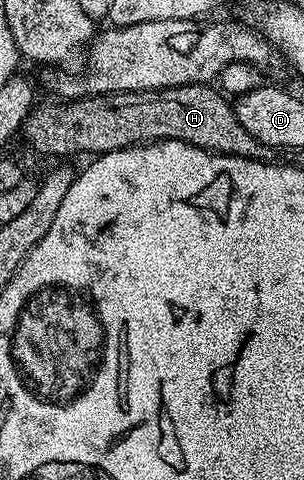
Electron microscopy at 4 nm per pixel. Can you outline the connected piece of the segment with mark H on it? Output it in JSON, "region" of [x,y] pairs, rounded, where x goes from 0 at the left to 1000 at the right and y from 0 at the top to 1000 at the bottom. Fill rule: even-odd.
{"region":[[[684,173],[589,177],[533,190],[375,190],[352,198],[283,198],[276,206],[174,213],[188,215],[138,213],[112,221],[76,263],[86,294],[141,323],[253,323],[263,315],[345,323],[355,315],[454,306],[461,298],[520,298],[530,290],[586,290],[671,315],[783,323],[803,331],[882,333],[891,323],[888,308],[845,298],[839,285],[786,260],[770,217],[711,179]]]}

